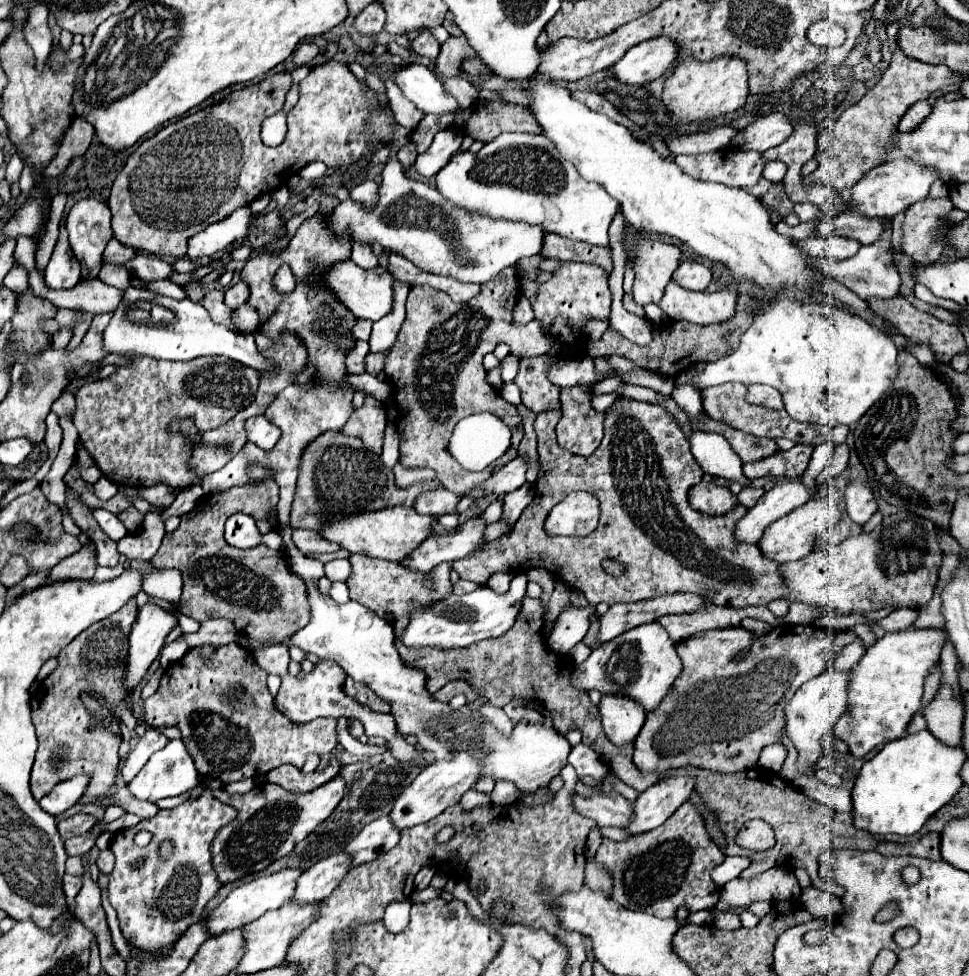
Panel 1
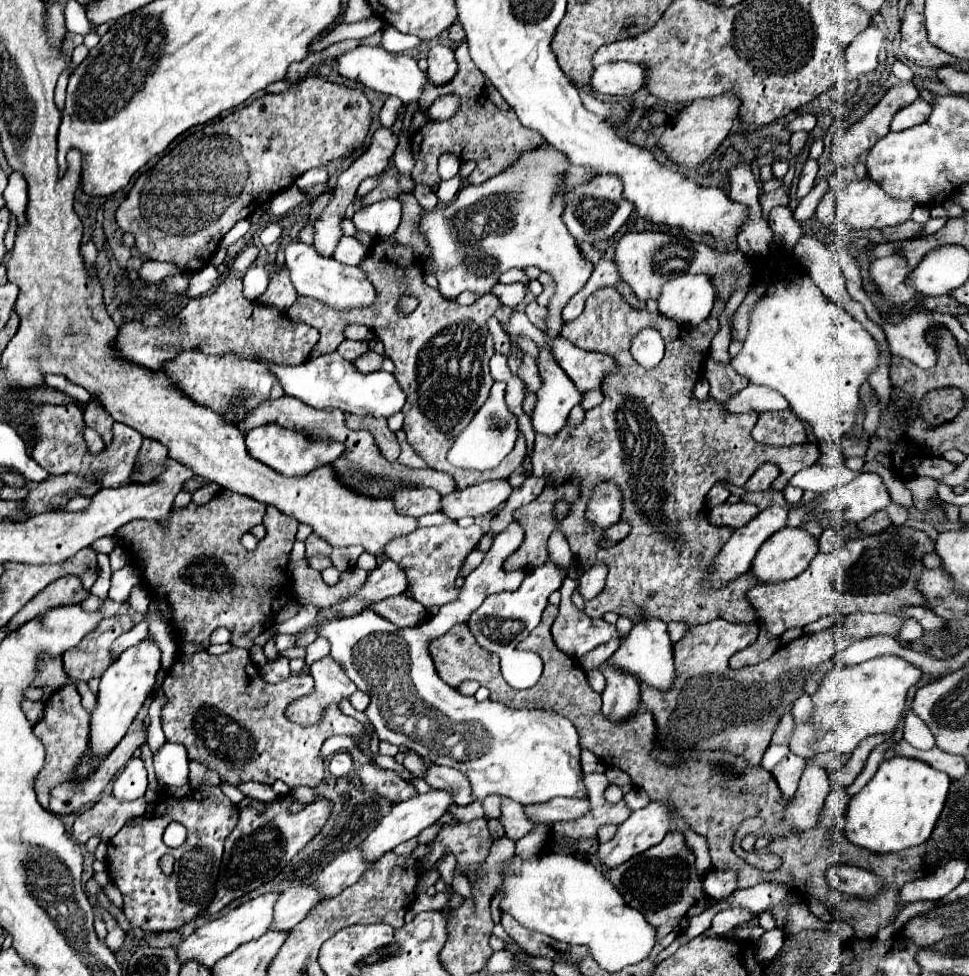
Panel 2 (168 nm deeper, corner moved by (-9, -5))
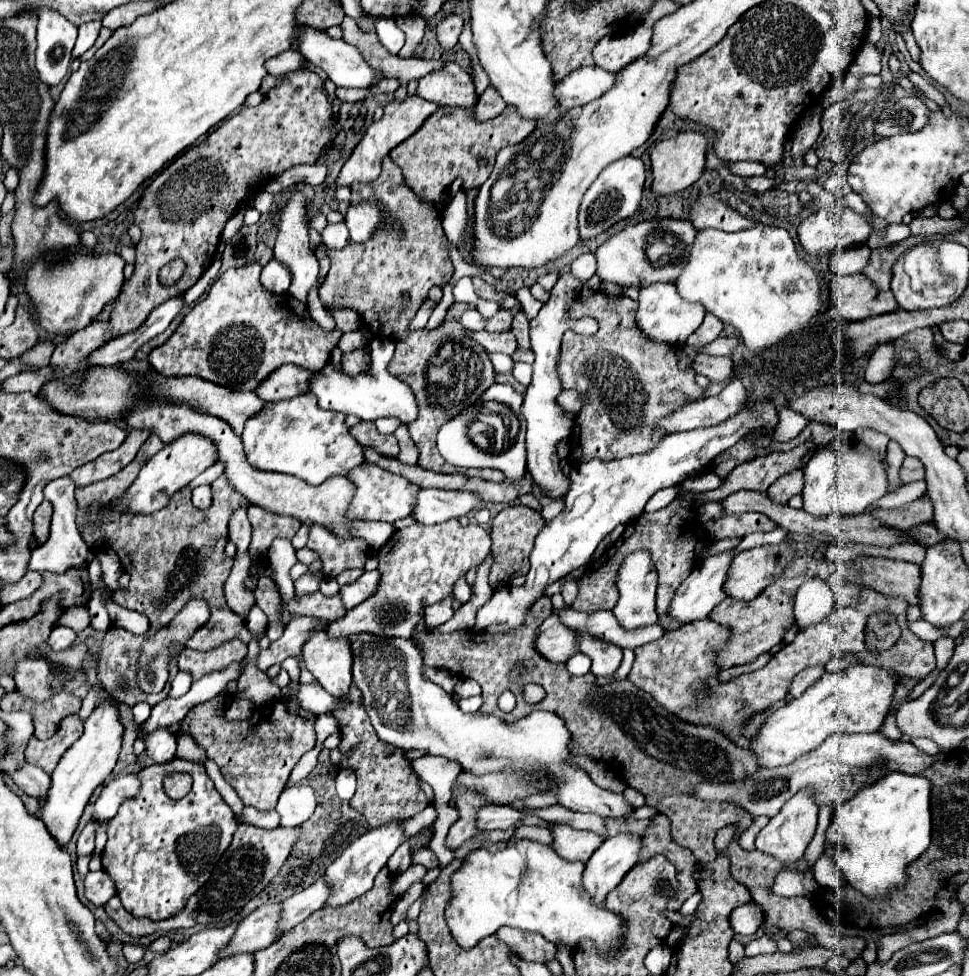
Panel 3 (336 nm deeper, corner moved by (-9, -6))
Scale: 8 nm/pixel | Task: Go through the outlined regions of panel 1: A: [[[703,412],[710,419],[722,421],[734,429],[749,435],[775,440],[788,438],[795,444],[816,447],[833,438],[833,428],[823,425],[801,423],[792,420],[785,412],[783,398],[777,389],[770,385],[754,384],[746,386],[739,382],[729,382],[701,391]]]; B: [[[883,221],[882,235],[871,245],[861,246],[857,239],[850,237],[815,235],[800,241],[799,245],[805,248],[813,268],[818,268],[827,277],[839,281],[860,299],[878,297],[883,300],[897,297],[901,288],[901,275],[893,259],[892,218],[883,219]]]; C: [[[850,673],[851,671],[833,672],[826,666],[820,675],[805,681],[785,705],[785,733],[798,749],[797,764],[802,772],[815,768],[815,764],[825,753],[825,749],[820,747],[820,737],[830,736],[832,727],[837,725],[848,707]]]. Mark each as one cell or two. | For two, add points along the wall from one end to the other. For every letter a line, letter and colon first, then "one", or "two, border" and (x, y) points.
A: two, border (747, 386), (744, 398), (750, 403), (784, 410)
B: two, border (860, 245), (852, 256), (841, 260), (828, 257), (809, 257)
C: one

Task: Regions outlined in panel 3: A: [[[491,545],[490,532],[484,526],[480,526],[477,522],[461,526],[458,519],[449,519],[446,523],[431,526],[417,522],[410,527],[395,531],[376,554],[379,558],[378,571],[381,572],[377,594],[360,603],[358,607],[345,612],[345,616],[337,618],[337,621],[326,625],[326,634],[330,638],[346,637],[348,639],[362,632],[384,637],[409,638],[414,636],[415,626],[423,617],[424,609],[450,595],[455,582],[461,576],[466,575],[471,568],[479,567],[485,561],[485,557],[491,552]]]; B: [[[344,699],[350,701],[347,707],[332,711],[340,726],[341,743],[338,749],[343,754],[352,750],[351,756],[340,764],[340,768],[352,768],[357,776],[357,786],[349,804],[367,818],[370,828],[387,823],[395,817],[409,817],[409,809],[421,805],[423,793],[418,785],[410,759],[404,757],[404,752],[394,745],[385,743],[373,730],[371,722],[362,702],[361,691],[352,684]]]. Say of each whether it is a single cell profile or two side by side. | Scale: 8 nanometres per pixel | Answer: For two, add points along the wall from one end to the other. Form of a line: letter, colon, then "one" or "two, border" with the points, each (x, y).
A: one
B: one

